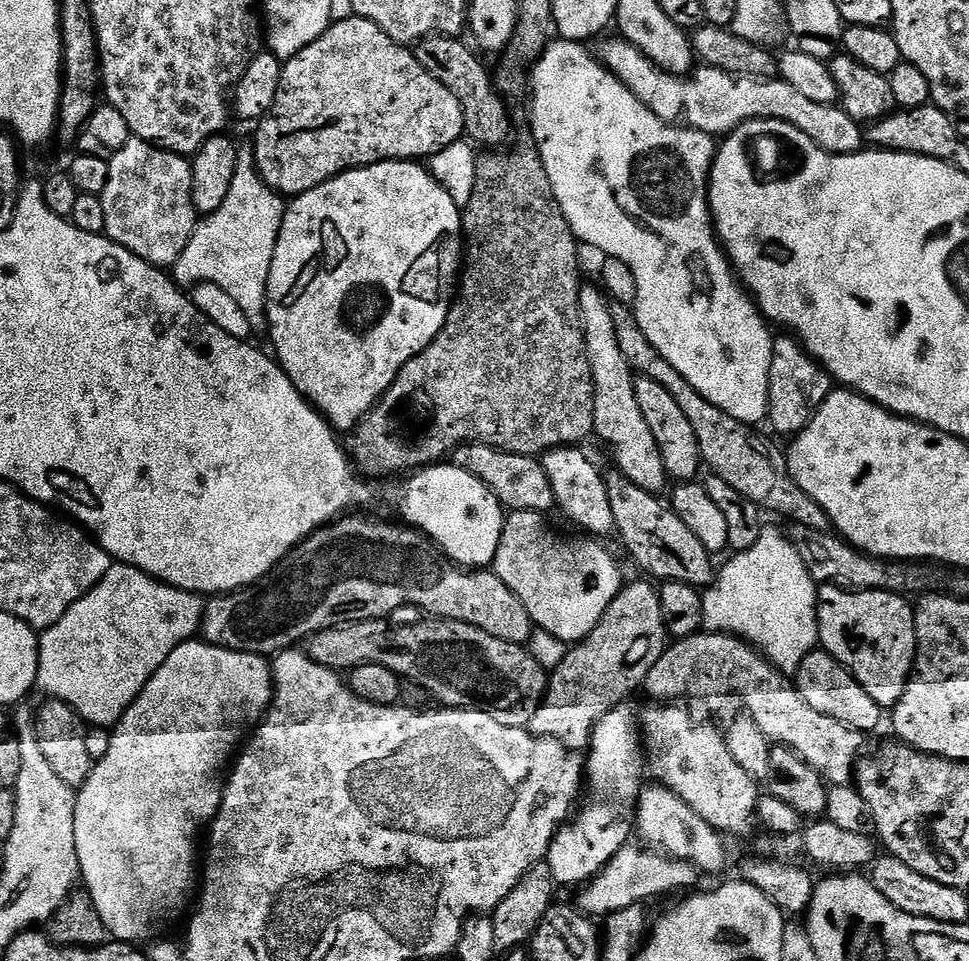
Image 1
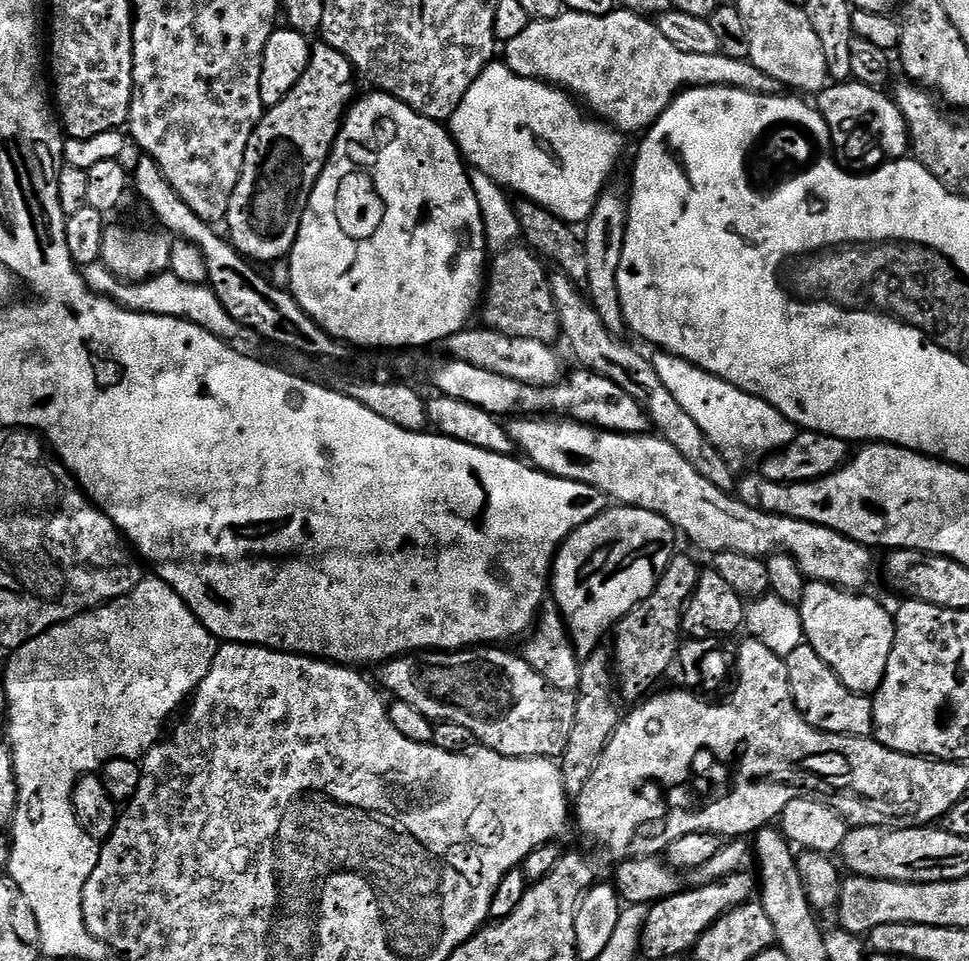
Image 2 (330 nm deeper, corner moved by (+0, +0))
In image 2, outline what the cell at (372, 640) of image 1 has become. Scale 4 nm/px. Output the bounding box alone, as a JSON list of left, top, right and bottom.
[375,646,575,758]

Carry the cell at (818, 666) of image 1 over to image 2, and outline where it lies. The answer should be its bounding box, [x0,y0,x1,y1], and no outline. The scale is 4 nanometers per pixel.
[784,642,876,737]

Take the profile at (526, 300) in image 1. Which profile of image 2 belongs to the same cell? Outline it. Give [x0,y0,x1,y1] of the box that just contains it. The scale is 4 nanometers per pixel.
[482,246,562,344]

